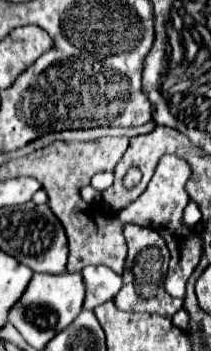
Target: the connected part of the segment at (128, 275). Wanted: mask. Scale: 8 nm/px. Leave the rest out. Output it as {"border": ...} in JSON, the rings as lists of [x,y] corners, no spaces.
{"border":[[[135,224],[123,226],[123,236],[127,240],[129,254],[123,270],[123,290],[119,290],[119,294],[113,298],[115,306],[125,312],[151,312],[151,314],[161,314],[171,318],[177,310],[181,310],[183,300],[173,298],[163,290],[163,280],[171,258],[165,240],[155,230],[135,226]]]}

